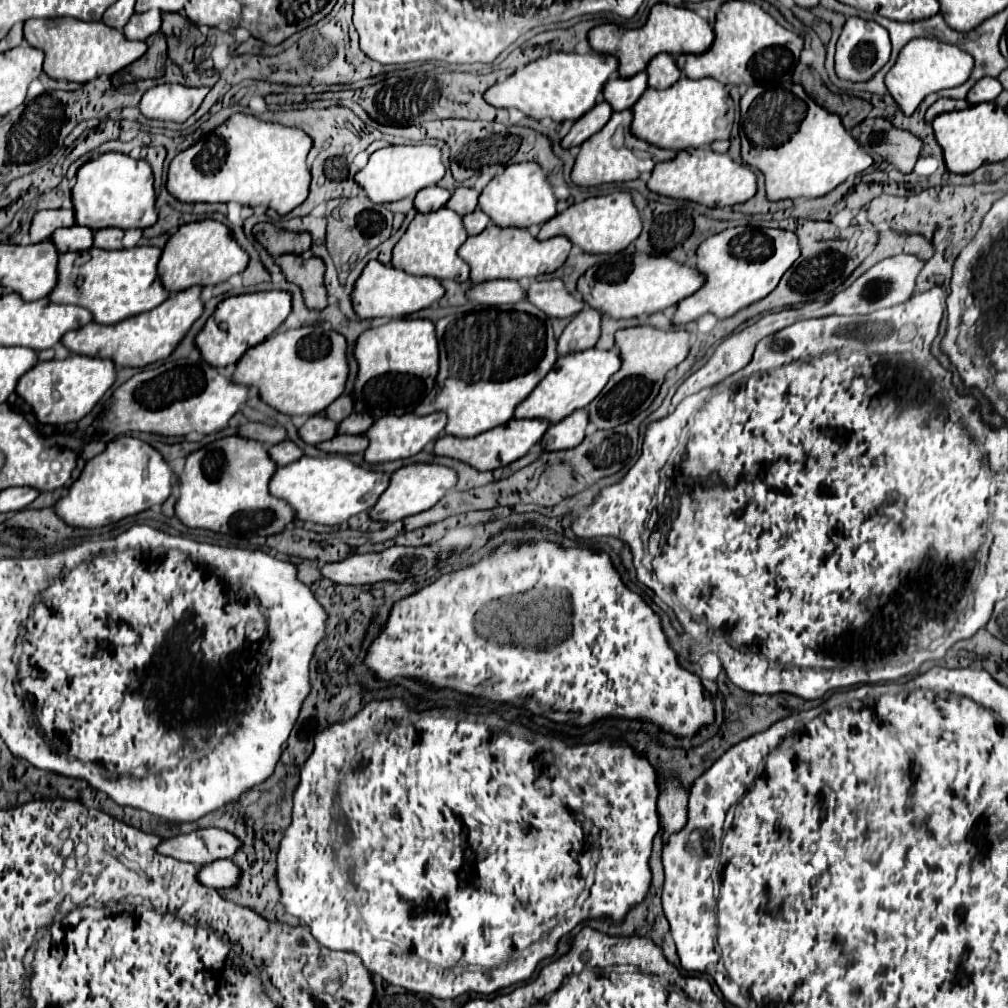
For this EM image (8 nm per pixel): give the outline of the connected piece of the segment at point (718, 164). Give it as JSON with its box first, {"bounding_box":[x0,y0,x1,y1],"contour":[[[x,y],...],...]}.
{"bounding_box":[647,147,757,207],"contour":[[[699,147],[679,151],[675,159],[655,165],[647,187],[673,199],[689,199],[707,207],[727,207],[755,197],[757,177],[745,163],[733,161],[727,153],[715,153],[709,147]]]}

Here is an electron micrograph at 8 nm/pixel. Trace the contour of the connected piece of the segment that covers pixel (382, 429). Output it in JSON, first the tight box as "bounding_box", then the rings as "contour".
{"bounding_box":[365,411,447,463],"contour":[[[443,411],[431,413],[431,415],[415,415],[415,413],[405,413],[401,417],[391,415],[391,417],[381,417],[377,423],[367,431],[369,437],[369,447],[365,451],[365,461],[367,463],[385,463],[385,461],[395,461],[395,459],[407,459],[417,455],[427,443],[437,441],[439,435],[443,435],[447,425],[447,415]]]}

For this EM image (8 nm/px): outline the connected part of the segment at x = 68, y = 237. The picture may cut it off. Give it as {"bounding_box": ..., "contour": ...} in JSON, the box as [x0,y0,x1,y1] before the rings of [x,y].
{"bounding_box":[51,227,93,253],"contour":[[[67,227],[67,229],[59,229],[51,235],[51,241],[55,243],[55,247],[59,249],[59,253],[67,253],[67,251],[87,251],[93,247],[93,231],[87,227]]]}

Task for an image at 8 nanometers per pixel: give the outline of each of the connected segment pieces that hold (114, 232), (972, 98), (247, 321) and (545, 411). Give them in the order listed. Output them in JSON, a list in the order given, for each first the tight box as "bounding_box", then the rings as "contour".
[{"bounding_box":[95,227,123,249],"contour":[[[107,227],[107,229],[99,229],[95,233],[95,247],[99,249],[123,249],[123,229],[117,227]]]},{"bounding_box":[967,77,1003,105],"contour":[[[985,77],[983,81],[977,81],[975,87],[971,89],[971,93],[967,95],[967,101],[971,105],[977,103],[985,103],[985,101],[995,101],[995,97],[1003,91],[1003,85],[999,83],[999,79],[995,77]]]},{"bounding_box":[195,291,291,367],"contour":[[[261,291],[229,297],[221,301],[217,311],[209,317],[203,331],[197,335],[195,345],[209,365],[227,367],[231,363],[237,363],[247,349],[263,343],[269,335],[273,335],[289,317],[291,309],[291,293],[287,291]]]},{"bounding_box":[515,347,621,423],"contour":[[[593,347],[593,349],[585,349],[585,351],[559,357],[551,373],[547,373],[547,377],[535,387],[535,393],[531,393],[531,397],[523,401],[523,405],[519,405],[519,409],[515,411],[515,417],[549,419],[557,423],[565,419],[567,415],[571,415],[575,409],[587,407],[603,391],[611,375],[615,375],[619,369],[621,369],[621,355],[615,349],[603,351],[603,349]]]}]

